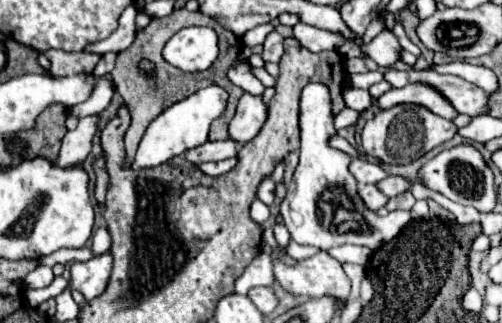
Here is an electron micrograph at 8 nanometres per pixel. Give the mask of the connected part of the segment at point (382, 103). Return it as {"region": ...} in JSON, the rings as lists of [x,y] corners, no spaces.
{"region":[[[420,84],[404,86],[400,90],[390,90],[376,100],[378,110],[388,110],[396,104],[418,104],[448,120],[456,116],[452,106],[448,106],[448,102],[444,102],[444,98],[440,98],[440,94],[436,94],[436,90],[432,90],[430,86],[420,86]]]}

